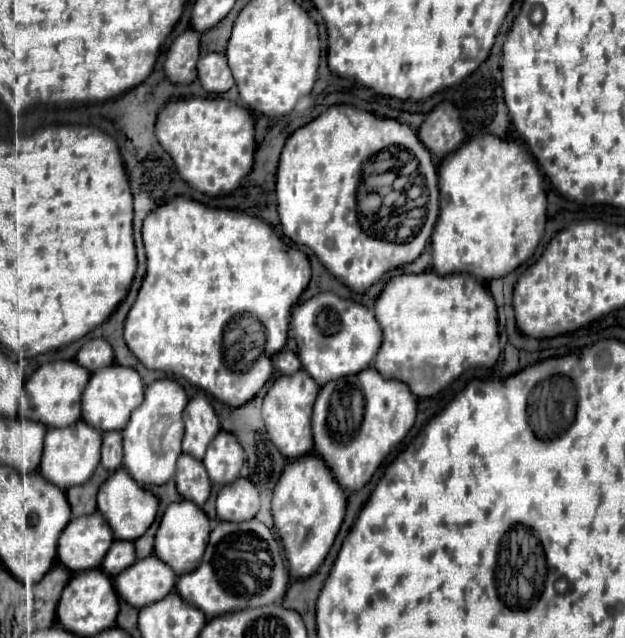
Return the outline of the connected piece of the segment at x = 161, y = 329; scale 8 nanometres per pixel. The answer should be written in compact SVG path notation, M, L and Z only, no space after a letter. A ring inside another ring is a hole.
M175 197L173 201L169 201L167 205L151 211L143 223L143 243L145 243L145 253L147 253L147 275L143 279L143 285L139 289L139 295L137 295L137 301L135 305L131 307L129 315L127 315L127 321L125 321L125 343L129 347L129 351L149 369L155 369L155 371L165 371L165 373L173 373L177 377L185 377L193 387L205 391L207 395L219 399L221 403L229 405L229 407L243 407L247 401L251 401L261 389L263 385L267 383L267 379L271 377L273 373L273 365L271 365L271 357L275 353L279 353L279 349L285 347L287 343L287 331L289 331L289 317L291 317L291 307L297 303L299 295L307 289L309 281L311 281L311 265L309 265L309 259L305 253L301 255L293 255L293 253L287 253L285 249L285 243L275 235L275 231L271 229L271 225L267 225L265 221L257 219L257 217L251 217L247 213L241 213L241 211L225 211L225 209L209 209L207 205L201 205L197 201L191 201L187 197ZM239 313L249 313L253 317L257 317L263 327L265 327L265 335L267 335L267 343L265 343L265 349L263 349L263 357L255 357L253 363L247 367L249 371L247 373L233 373L231 369L227 369L227 377L219 377L219 369L223 367L223 353L221 353L221 341L223 341L223 331L225 331L225 325Z

